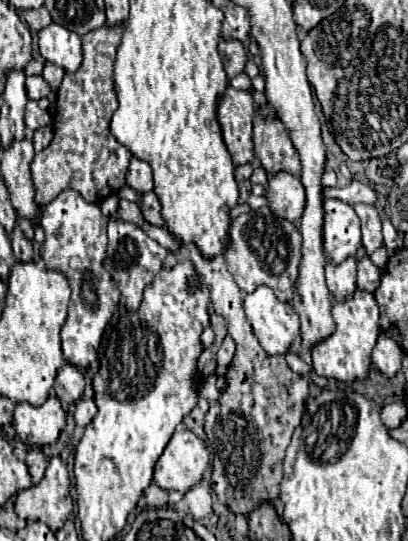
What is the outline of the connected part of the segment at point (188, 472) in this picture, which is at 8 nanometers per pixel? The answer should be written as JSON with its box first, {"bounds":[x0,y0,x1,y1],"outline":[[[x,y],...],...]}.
{"bounds":[154,426,210,494],"outline":[[[180,426],[168,442],[162,458],[154,468],[154,482],[162,490],[178,490],[186,494],[202,480],[210,464],[210,452],[204,440],[192,430]]]}

